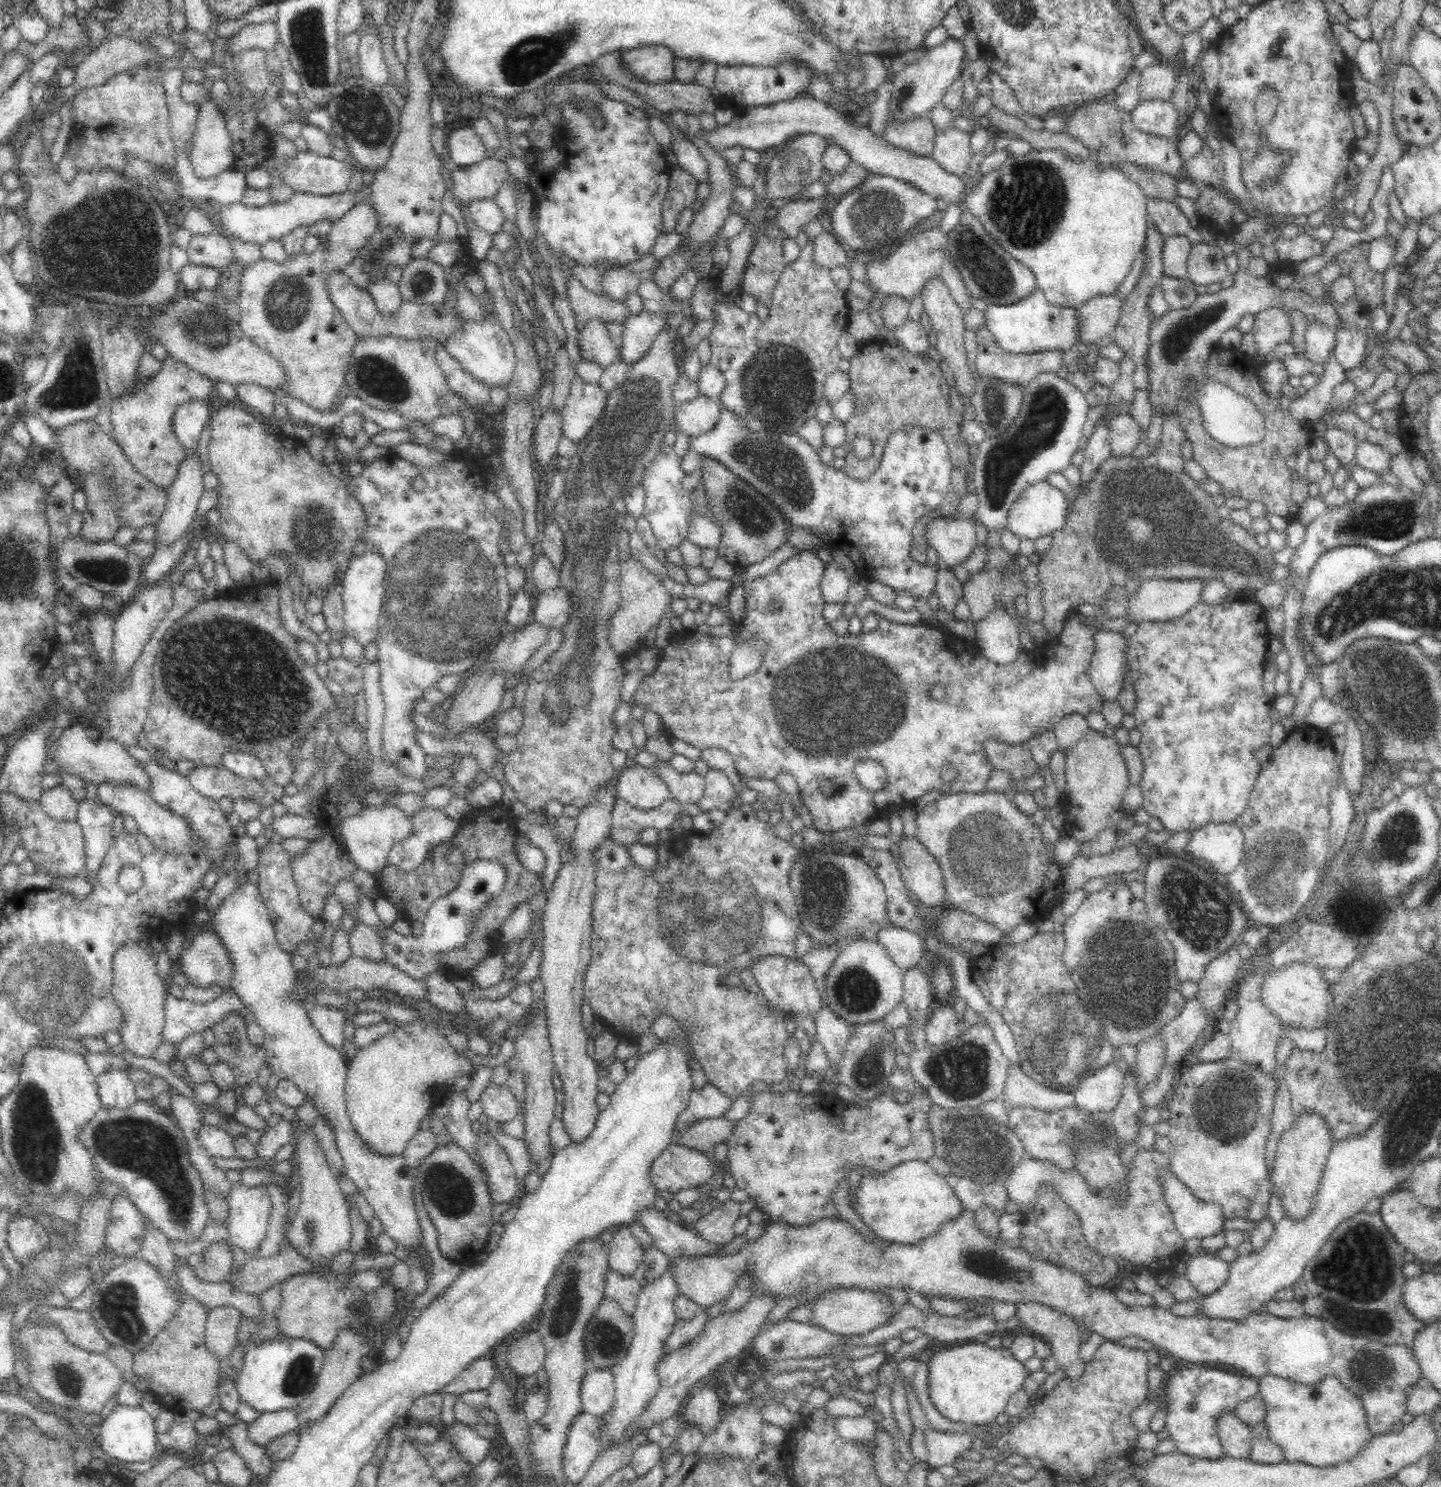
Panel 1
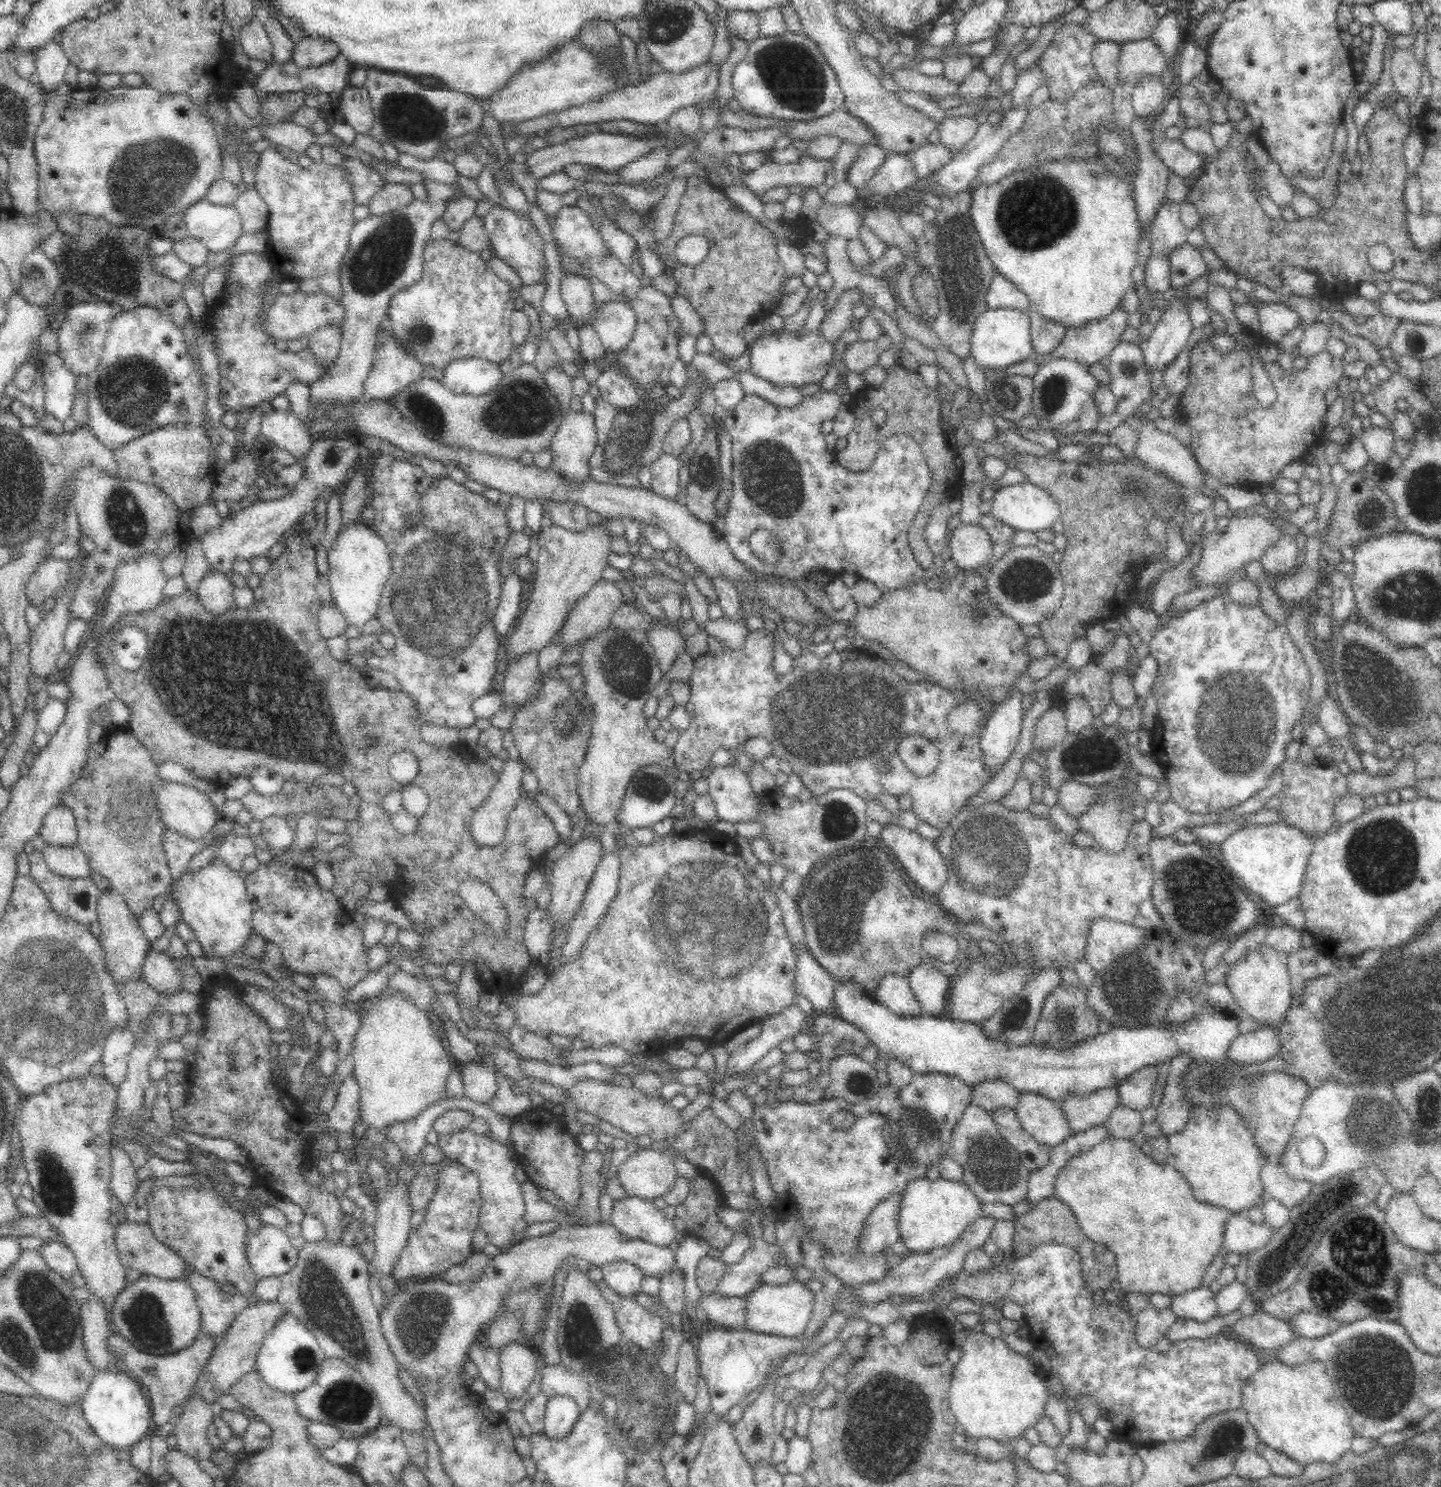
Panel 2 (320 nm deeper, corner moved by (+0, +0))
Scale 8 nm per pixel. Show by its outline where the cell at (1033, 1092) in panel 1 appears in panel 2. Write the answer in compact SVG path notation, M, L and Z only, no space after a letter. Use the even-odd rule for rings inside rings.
M1004 1080L984 1082L973 1087L970 1104L980 1107L985 1111L992 1111L994 1108L1014 1108L1018 1104L1018 1092Z

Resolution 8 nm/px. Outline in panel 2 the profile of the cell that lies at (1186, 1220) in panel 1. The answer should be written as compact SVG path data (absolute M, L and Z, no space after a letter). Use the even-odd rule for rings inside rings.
M1247 1211L1234 1215L1225 1226L1224 1248L1235 1254L1252 1254L1264 1248L1277 1233L1269 1224L1250 1221Z

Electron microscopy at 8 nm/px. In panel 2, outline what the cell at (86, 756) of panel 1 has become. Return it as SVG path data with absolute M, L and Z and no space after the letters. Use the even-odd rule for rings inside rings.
M170 781L154 784L154 793L159 816L170 831L178 832L189 840L203 840L205 843L213 840L212 831L223 820L223 815L204 792L200 792L193 785Z

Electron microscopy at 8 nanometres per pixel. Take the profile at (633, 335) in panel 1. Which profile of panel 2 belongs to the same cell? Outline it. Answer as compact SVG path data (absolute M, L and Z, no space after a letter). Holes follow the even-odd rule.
M610 300L600 303L601 308L593 320L594 331L597 332L606 351L620 351L632 339L635 330L635 313L631 303L626 300Z

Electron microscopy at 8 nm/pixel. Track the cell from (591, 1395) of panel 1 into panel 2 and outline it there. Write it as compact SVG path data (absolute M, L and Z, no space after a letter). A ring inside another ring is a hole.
M548 1365L537 1370L540 1392L548 1398L558 1394L572 1395L580 1411L589 1407L588 1385L579 1371L568 1370L564 1365Z

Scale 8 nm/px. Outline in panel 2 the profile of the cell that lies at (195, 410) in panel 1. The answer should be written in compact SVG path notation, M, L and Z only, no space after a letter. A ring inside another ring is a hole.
M174 425L157 428L129 443L113 451L116 478L135 480L160 489L185 513L192 513L207 504L215 504L213 490L218 473L209 462L210 439L200 427Z

